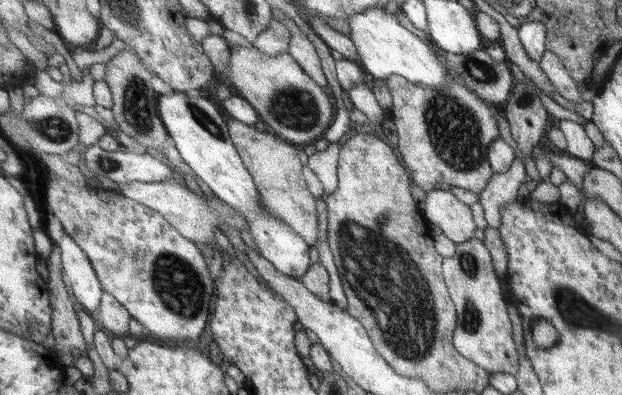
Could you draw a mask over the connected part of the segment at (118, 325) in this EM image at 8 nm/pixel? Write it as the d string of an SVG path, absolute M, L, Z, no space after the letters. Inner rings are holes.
M104 292L99 307L98 323L118 336L128 337L131 319L129 310L114 295Z

